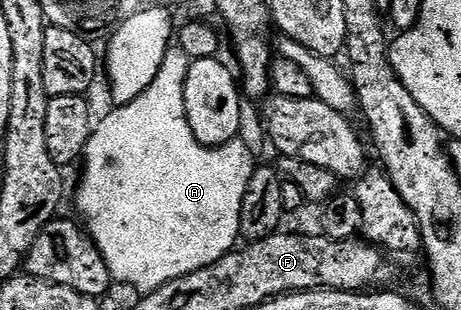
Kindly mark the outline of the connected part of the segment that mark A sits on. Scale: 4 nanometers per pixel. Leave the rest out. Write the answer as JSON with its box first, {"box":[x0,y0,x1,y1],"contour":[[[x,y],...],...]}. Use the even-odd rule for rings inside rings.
{"box":[76,47,254,294],"contour":[[[169,47],[166,58],[162,58],[162,66],[158,70],[154,82],[150,82],[150,86],[146,86],[144,93],[138,98],[134,98],[134,102],[113,107],[111,109],[113,112],[109,116],[104,116],[101,120],[99,117],[82,157],[84,181],[81,182],[80,189],[76,192],[76,204],[80,207],[81,214],[84,215],[83,223],[86,225],[86,231],[106,258],[106,266],[110,266],[113,281],[120,283],[121,280],[122,283],[137,288],[137,293],[140,294],[158,290],[158,286],[162,286],[174,278],[182,278],[194,270],[202,270],[202,266],[210,266],[214,262],[218,262],[218,258],[233,251],[241,239],[240,211],[242,210],[242,198],[246,194],[246,186],[252,177],[254,167],[252,152],[246,145],[240,143],[235,146],[207,148],[198,142],[198,138],[194,138],[184,105],[184,87],[186,86],[189,63],[188,55],[180,47]]]}

